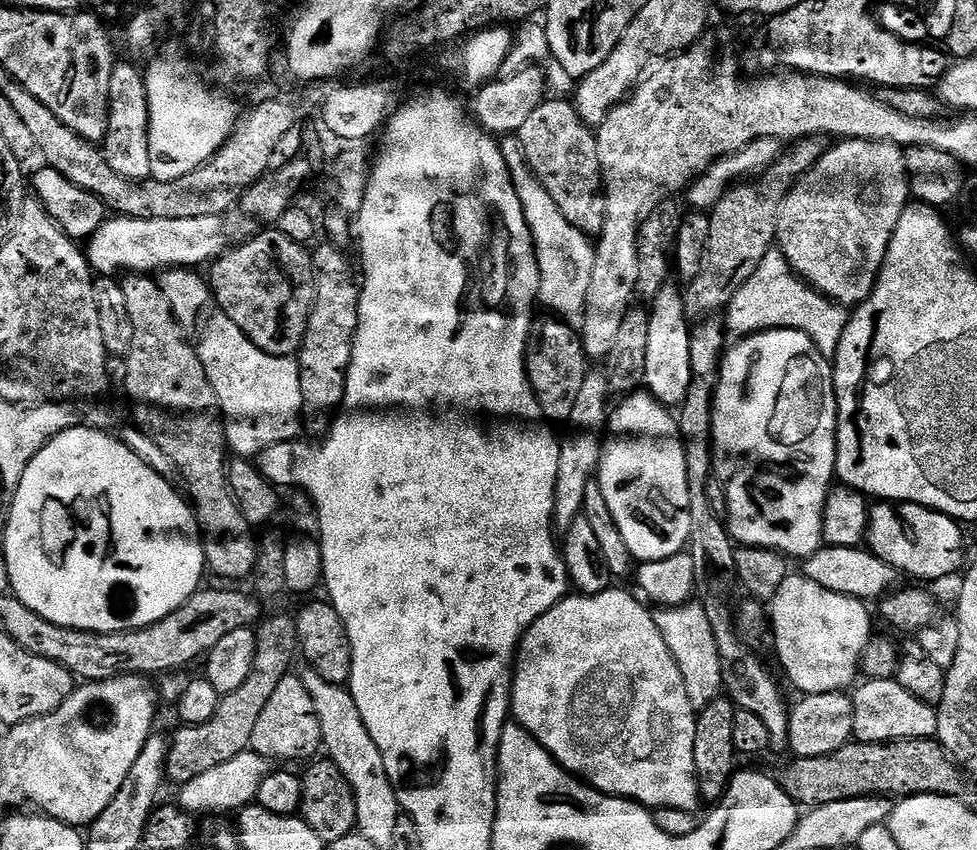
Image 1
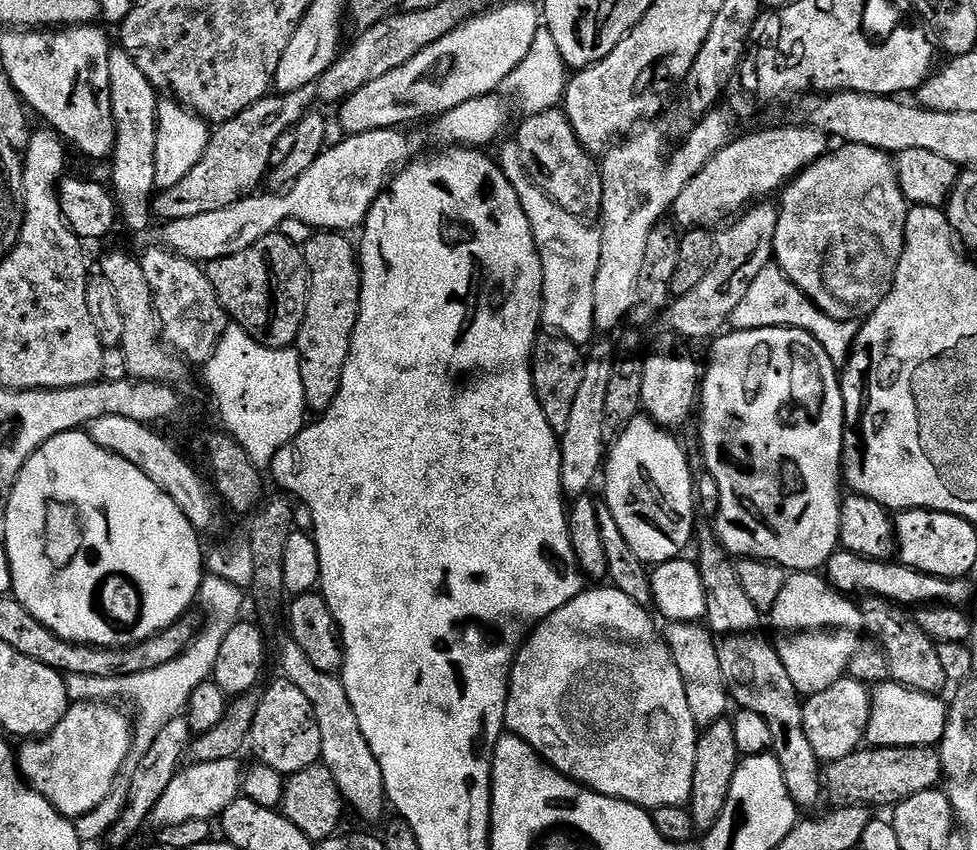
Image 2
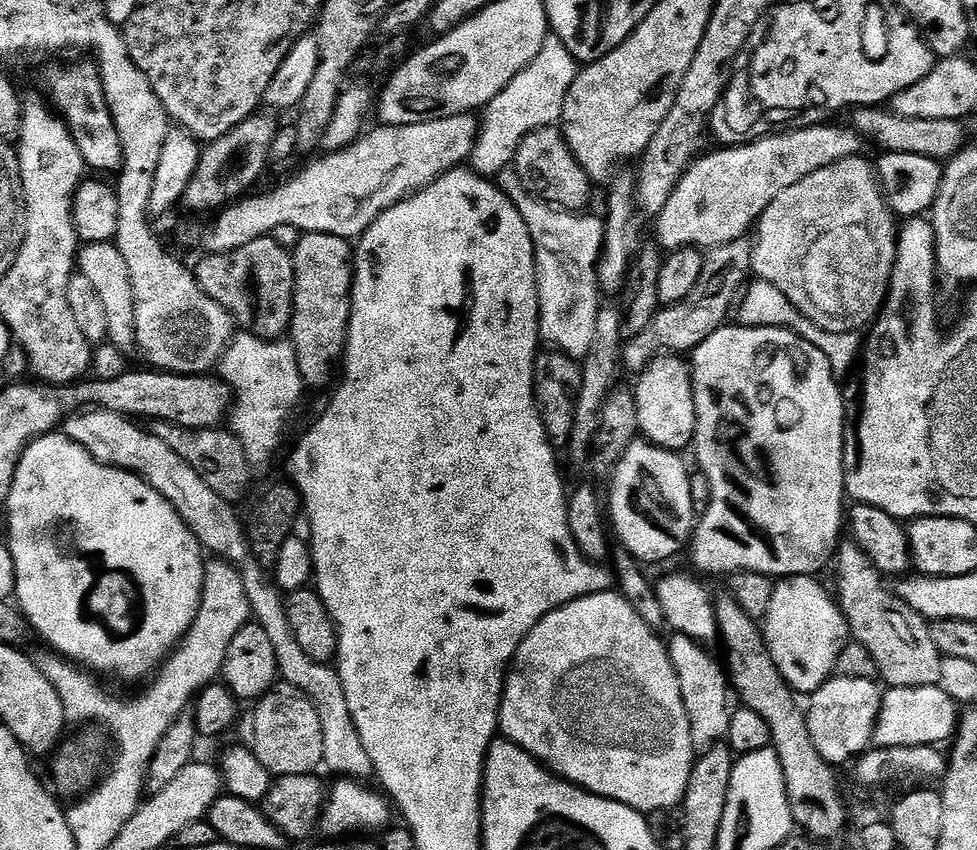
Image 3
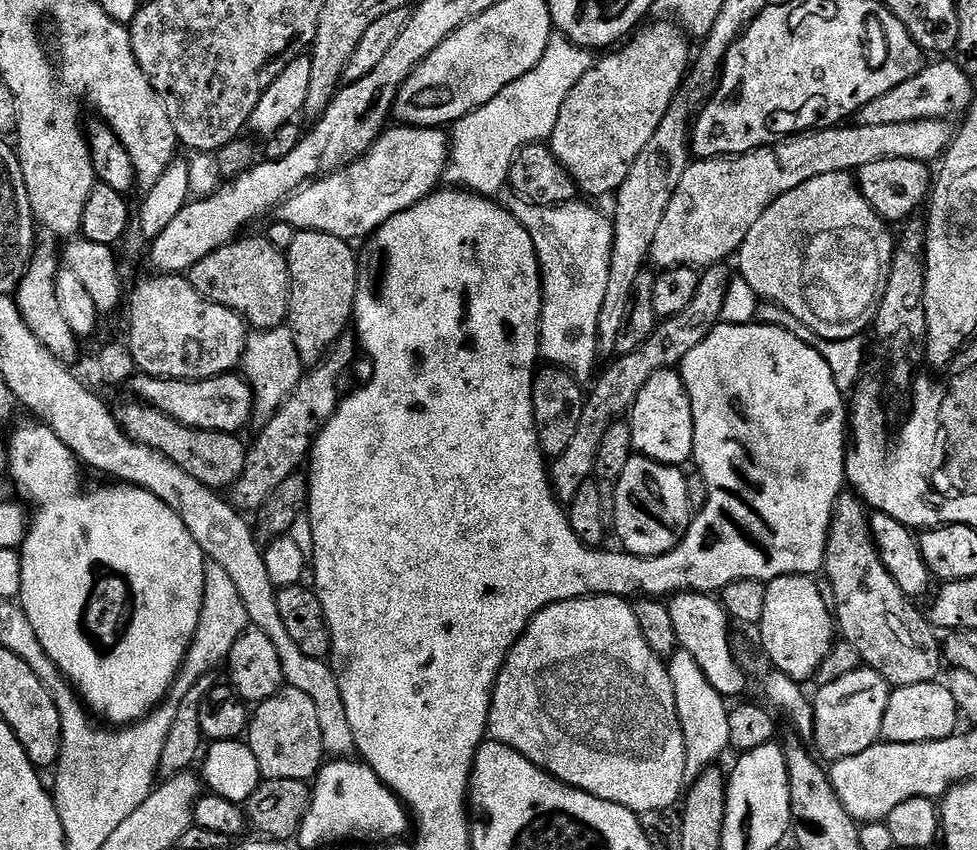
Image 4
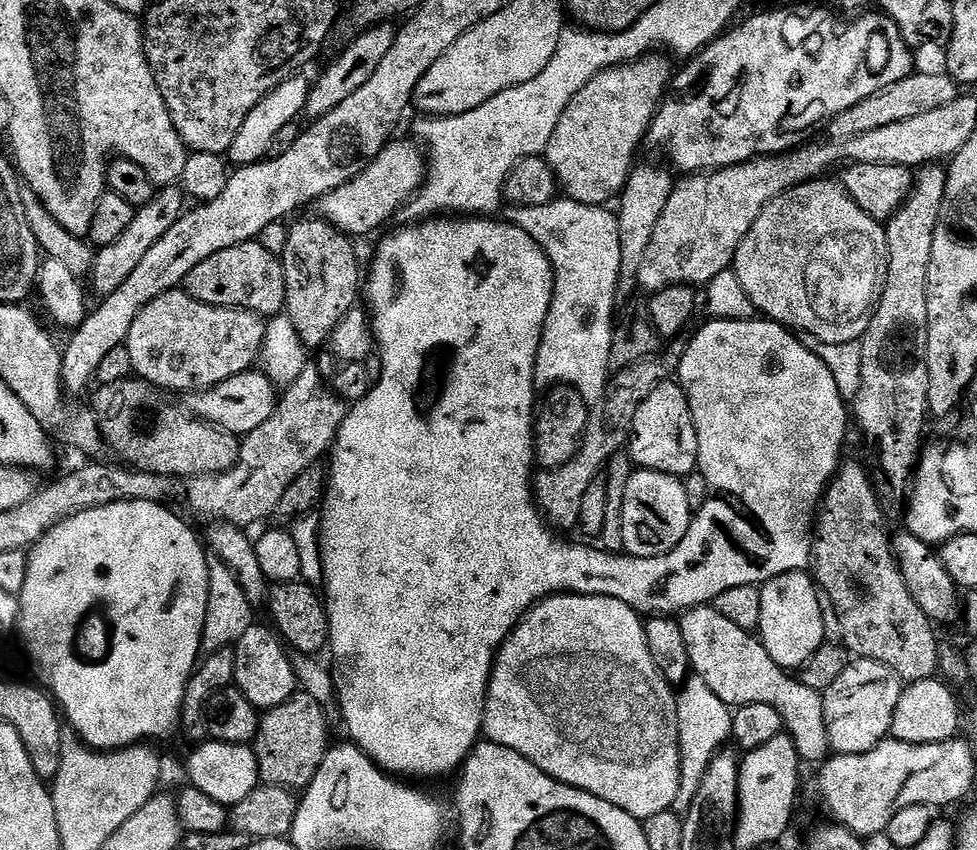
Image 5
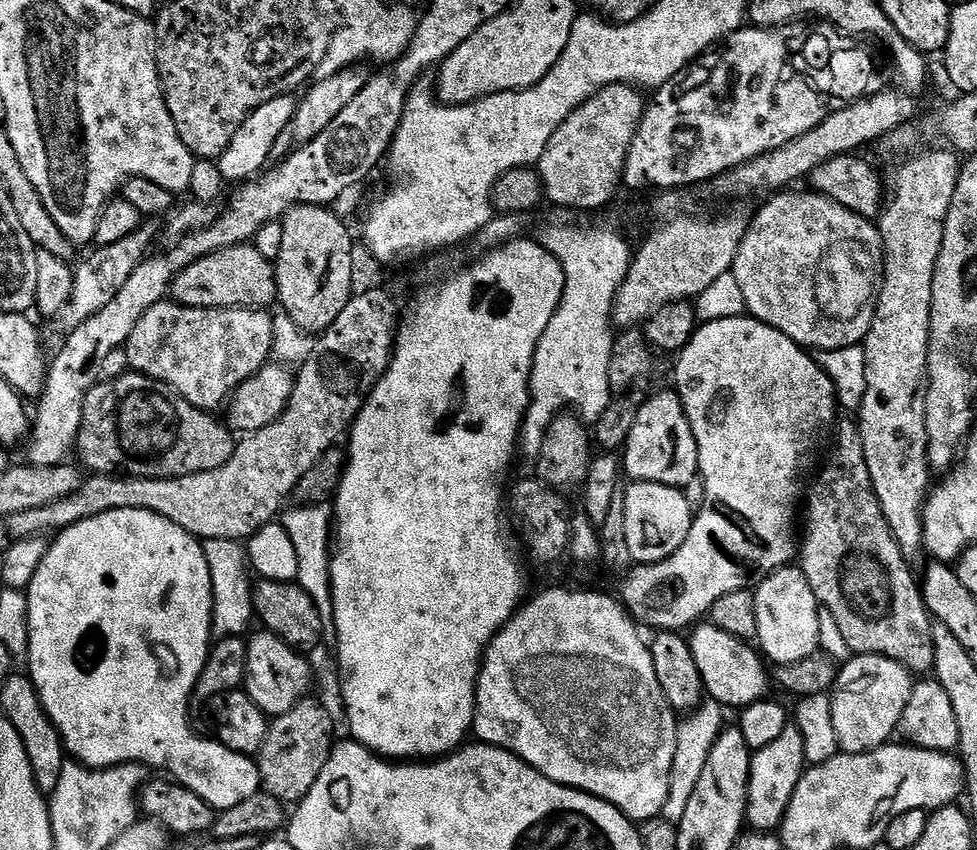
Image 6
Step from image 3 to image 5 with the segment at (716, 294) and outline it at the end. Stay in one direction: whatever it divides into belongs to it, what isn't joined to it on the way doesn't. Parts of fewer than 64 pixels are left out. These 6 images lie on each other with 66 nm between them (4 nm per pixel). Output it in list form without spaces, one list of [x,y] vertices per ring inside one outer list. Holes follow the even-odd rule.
[[[668,352],[664,357],[653,355],[646,360],[632,364],[626,370],[615,373],[608,381],[608,388],[604,392],[604,399],[591,405],[586,422],[584,437],[580,443],[578,454],[566,466],[550,468],[541,471],[534,480],[534,499],[537,508],[544,514],[544,519],[557,533],[568,534],[580,523],[582,512],[582,498],[586,490],[595,480],[601,479],[602,473],[608,466],[610,458],[619,455],[627,449],[632,438],[634,414],[638,414],[638,406],[650,398],[652,391],[665,378],[677,371],[680,366],[680,356]]]

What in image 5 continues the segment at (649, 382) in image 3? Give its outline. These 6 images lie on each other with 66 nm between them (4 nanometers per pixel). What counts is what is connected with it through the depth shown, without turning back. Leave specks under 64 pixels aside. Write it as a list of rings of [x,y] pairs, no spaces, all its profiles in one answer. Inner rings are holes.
[[[662,382],[652,391],[650,398],[638,406],[626,452],[637,469],[645,468],[681,478],[697,471],[700,462],[698,430],[694,426],[690,402],[679,383]]]

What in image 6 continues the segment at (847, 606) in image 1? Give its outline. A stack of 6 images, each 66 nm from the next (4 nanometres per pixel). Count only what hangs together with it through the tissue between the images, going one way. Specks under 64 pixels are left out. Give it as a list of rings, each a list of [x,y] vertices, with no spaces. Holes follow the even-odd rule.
[[[785,566],[765,576],[755,585],[754,595],[758,610],[758,648],[773,665],[802,662],[802,658],[810,658],[810,654],[818,651],[821,606],[799,566]]]

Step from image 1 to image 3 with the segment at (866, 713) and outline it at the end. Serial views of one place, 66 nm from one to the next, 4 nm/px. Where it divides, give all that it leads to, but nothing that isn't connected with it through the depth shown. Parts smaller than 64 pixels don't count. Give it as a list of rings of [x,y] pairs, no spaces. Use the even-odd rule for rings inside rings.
[[[939,686],[888,688],[880,702],[876,719],[876,748],[930,748],[944,746],[955,737],[958,727],[958,705]]]

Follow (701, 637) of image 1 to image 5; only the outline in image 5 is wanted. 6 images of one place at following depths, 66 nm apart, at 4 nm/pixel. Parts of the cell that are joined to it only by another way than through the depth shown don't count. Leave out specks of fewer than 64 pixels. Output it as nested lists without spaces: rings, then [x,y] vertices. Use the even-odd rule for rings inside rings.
[[[689,675],[678,692],[676,701],[678,710],[678,738],[680,739],[680,781],[678,782],[678,798],[675,811],[684,814],[696,803],[696,795],[702,786],[702,778],[706,778],[706,770],[710,770],[710,762],[725,747],[724,743],[732,740],[732,713],[729,708],[702,678]]]

